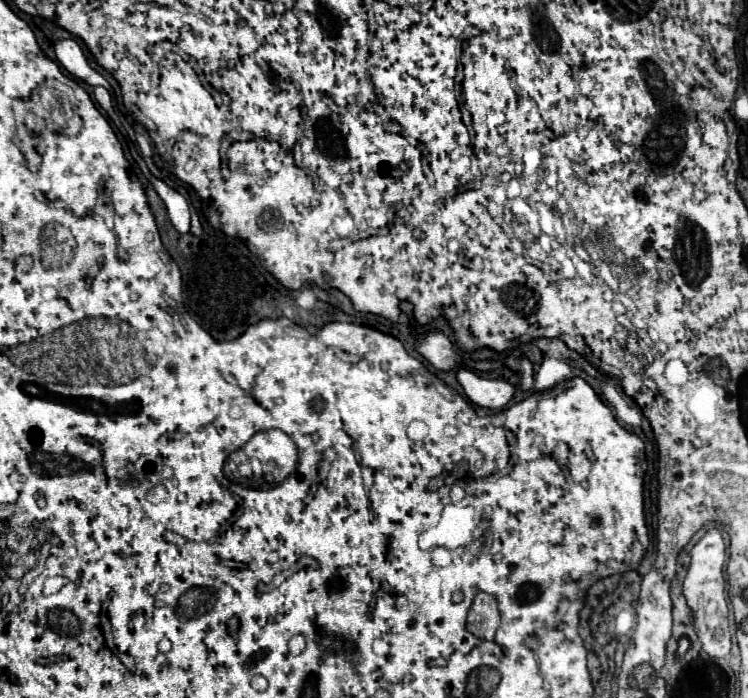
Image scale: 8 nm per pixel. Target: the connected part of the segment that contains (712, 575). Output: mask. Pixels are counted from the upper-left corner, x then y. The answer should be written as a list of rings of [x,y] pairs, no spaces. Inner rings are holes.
[[[708,529],[706,535],[690,551],[690,565],[686,571],[686,579],[682,583],[682,593],[686,597],[688,607],[692,609],[694,631],[702,643],[702,649],[710,657],[728,657],[730,647],[732,647],[728,619],[726,619],[728,607],[726,607],[726,597],[724,597],[724,575],[722,575],[724,559],[726,559],[726,547],[724,547],[724,539],[720,531]]]

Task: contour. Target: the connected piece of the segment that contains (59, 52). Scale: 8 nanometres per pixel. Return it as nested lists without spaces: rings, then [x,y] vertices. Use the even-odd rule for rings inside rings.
[[[74,39],[56,41],[54,43],[54,55],[60,66],[66,69],[70,75],[74,75],[76,79],[80,79],[92,87],[102,85],[102,87],[110,89],[110,83],[96,69],[90,67],[86,55],[82,53],[80,45]]]

